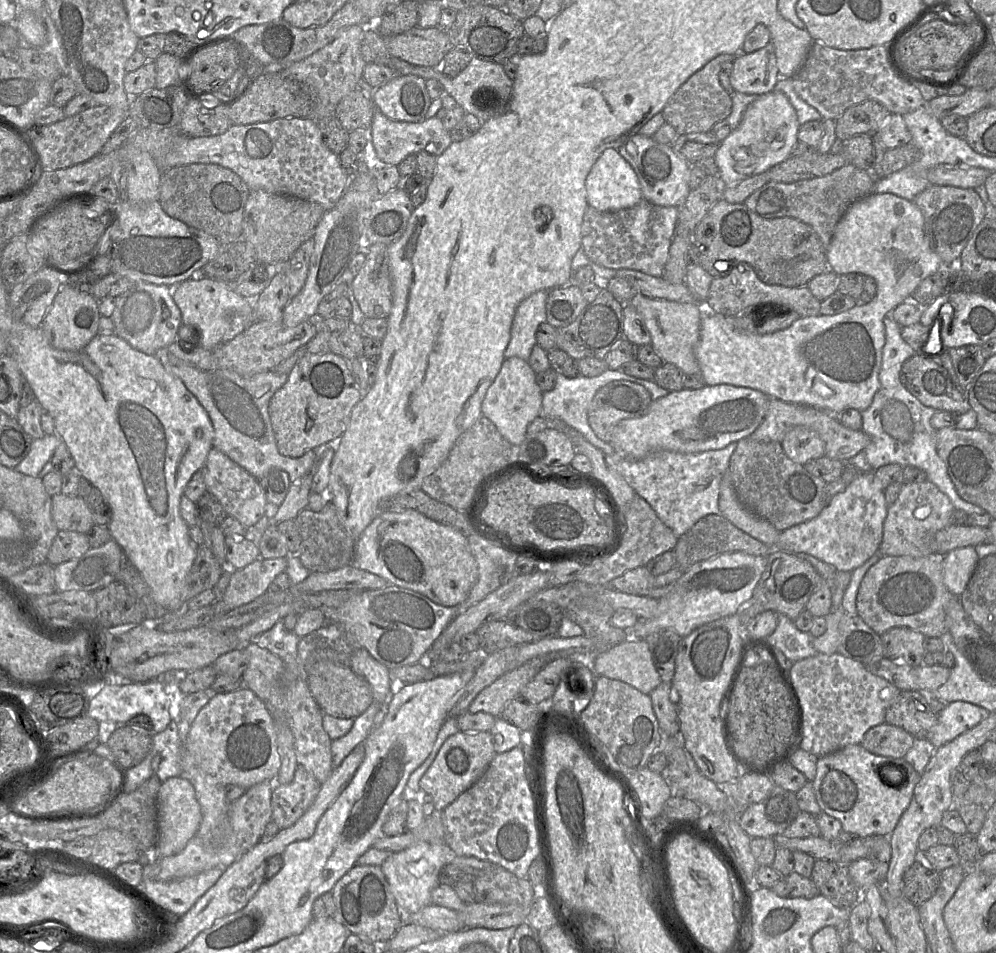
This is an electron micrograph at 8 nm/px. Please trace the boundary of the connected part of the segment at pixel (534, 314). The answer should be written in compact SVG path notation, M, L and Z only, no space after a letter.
M540 290L524 299L517 307L511 327L510 342L504 357L519 357L528 362L537 344L536 332L546 322L546 301L550 290Z

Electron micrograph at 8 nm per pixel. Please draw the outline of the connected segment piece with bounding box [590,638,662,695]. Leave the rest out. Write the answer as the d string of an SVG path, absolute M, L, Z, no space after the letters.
M630 638L590 662L596 676L625 682L649 695L661 682L645 639Z

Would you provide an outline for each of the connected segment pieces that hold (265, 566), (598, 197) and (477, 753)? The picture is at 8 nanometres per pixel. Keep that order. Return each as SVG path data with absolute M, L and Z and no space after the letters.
M287 557L259 558L242 569L232 571L230 583L221 597L227 611L248 604L266 593L272 581L286 571Z
M608 148L599 156L590 172L586 182L587 202L599 211L617 211L633 207L644 199L638 177L617 149Z
M458 731L445 740L434 761L421 777L421 793L430 795L436 811L441 812L483 775L496 754L490 731Z

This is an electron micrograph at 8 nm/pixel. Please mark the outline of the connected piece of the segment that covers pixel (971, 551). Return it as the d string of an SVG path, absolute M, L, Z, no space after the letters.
M974 546L959 547L945 554L943 583L956 596L965 590L979 560Z

